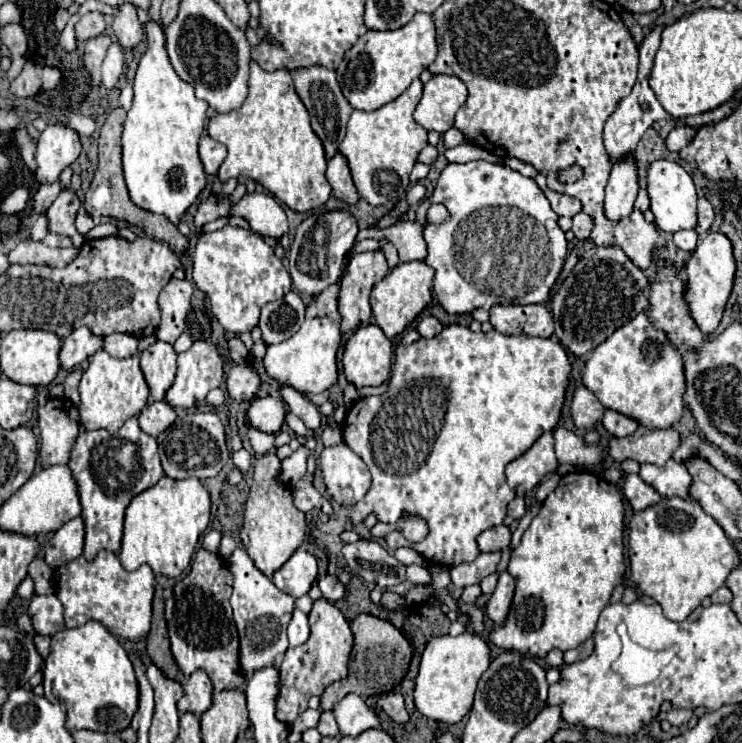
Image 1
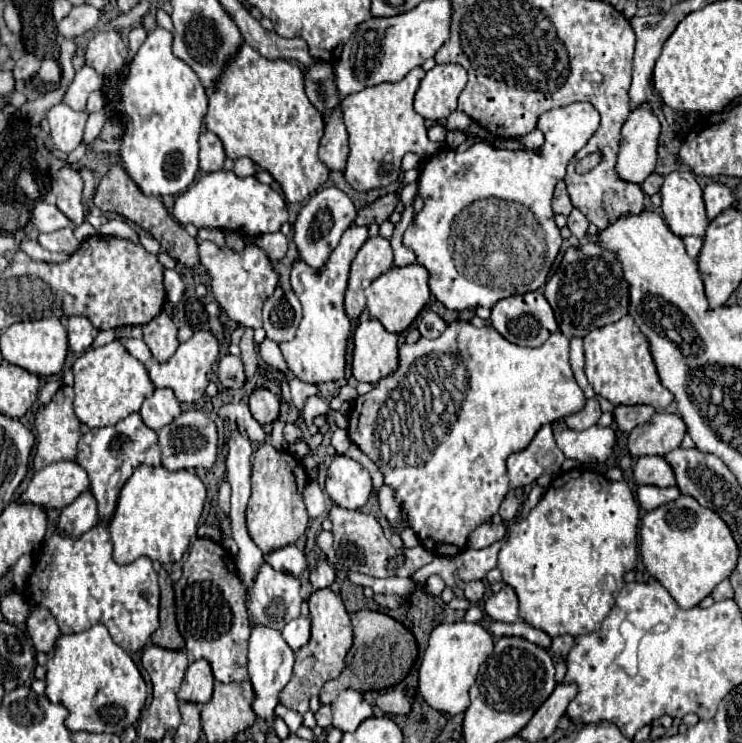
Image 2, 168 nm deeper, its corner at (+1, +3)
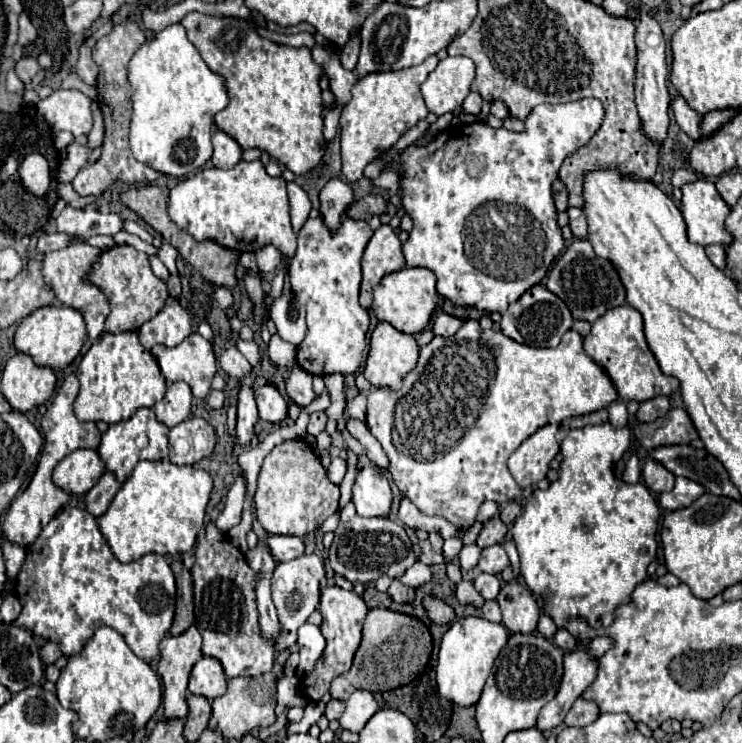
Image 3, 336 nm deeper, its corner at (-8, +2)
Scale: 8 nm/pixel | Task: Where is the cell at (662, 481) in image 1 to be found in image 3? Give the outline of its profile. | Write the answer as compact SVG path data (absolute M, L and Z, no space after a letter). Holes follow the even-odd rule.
M652 458L646 460L646 464L642 468L642 478L644 478L644 484L656 494L670 492L674 488L674 480L676 480L676 476L670 470L666 470L660 462L656 462Z

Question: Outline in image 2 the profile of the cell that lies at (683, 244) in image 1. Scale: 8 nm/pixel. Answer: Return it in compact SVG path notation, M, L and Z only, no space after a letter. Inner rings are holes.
M683 237L683 241L685 241L685 247L687 247L687 253L693 259L697 259L697 255L699 255L699 251L703 247L703 239L701 237Z

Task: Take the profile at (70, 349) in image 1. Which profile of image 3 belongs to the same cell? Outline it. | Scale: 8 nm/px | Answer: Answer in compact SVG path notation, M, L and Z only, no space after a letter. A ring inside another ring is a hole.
M72 244L68 248L64 248L64 250L48 252L42 258L42 264L44 264L42 272L44 272L46 282L52 286L52 290L56 292L56 298L62 304L66 304L66 306L82 312L84 322L86 322L86 332L88 332L90 340L98 340L102 336L102 332L104 332L104 320L106 320L106 314L110 312L106 296L96 286L90 286L84 280L84 276L88 274L90 266L96 262L98 254L100 254L100 248L94 248L90 244Z

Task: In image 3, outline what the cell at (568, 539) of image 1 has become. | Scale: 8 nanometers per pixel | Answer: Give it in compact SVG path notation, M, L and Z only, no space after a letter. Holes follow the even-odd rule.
M610 422L600 426L584 426L570 430L562 440L562 464L560 478L550 484L548 490L534 490L524 512L516 518L512 534L520 554L522 578L534 596L542 598L546 614L558 628L574 618L586 620L592 628L606 628L614 622L616 608L630 604L632 590L644 582L646 568L656 556L656 530L660 510L650 490L638 484L626 484L612 474L610 464L622 458L630 446L630 430L616 428Z

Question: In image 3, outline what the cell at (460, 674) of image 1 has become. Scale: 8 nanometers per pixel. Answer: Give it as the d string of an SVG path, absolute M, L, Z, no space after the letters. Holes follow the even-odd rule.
M468 616L450 624L440 642L438 666L436 666L436 684L442 698L448 702L468 708L480 700L484 682L492 670L494 658L500 654L508 640L508 632L502 624L488 622L484 618Z

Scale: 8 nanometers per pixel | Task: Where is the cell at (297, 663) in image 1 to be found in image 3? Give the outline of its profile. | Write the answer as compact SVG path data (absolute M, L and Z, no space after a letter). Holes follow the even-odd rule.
M338 586L322 588L318 610L322 612L320 630L322 630L322 634L326 638L326 648L324 648L322 656L318 658L314 670L310 674L306 674L306 678L302 680L302 694L312 702L318 702L330 690L330 682L336 676L340 676L340 674L350 670L354 652L360 646L360 636L362 636L360 620L364 620L366 614L368 614L368 608L366 608L362 596L354 594L352 590L342 590Z

